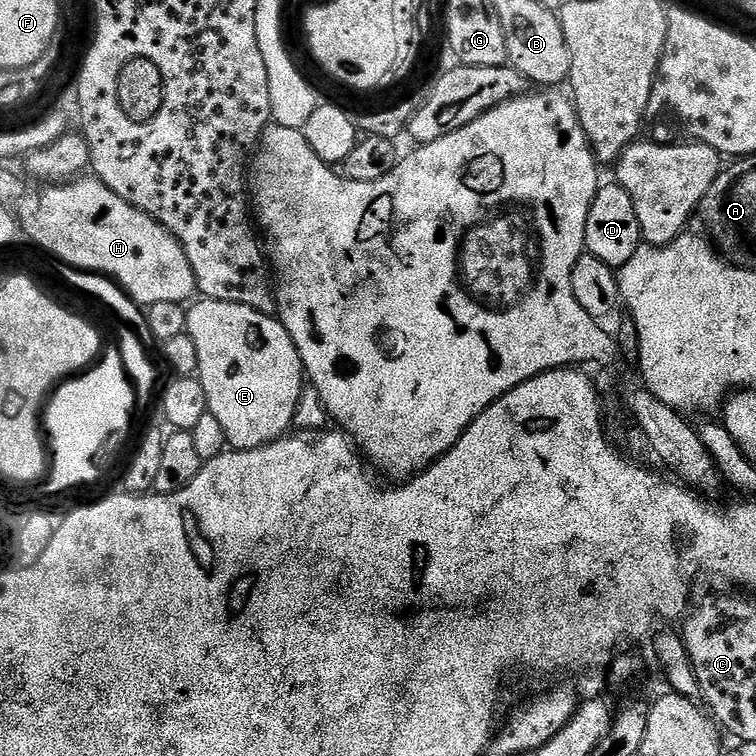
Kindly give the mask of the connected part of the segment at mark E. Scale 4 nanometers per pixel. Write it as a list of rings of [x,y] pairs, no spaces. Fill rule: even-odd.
[[[200,298],[197,299],[191,307],[187,309],[188,326],[186,331],[189,338],[194,342],[194,346],[198,346],[198,362],[200,363],[198,379],[202,382],[202,390],[206,390],[208,412],[214,414],[214,418],[218,418],[218,422],[221,423],[222,430],[226,430],[229,449],[238,452],[248,452],[251,448],[261,448],[262,446],[273,444],[276,440],[281,439],[281,437],[292,428],[292,419],[296,413],[296,407],[306,387],[304,363],[300,357],[299,350],[294,346],[294,342],[290,338],[288,331],[284,328],[284,325],[280,323],[275,315],[267,312],[259,312],[250,306],[242,306],[241,304],[231,304],[230,302],[218,302],[217,300],[205,300]]]

